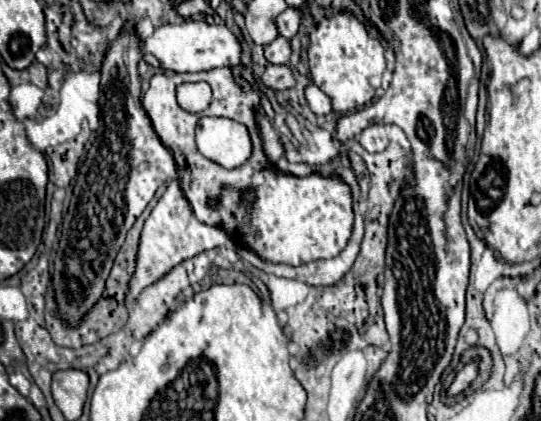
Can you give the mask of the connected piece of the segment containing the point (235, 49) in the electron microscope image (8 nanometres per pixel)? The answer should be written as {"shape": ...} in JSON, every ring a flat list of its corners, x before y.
{"shape":[[197,20,183,24,163,24,155,28,153,36,145,40,143,52,147,56,155,56,161,68,173,72,203,72,223,66,233,68,241,62,241,46,225,24,207,24]]}

